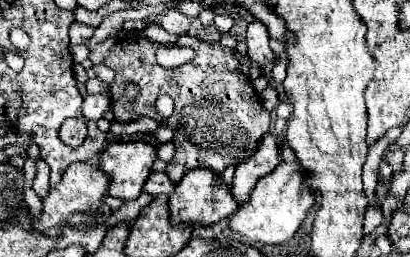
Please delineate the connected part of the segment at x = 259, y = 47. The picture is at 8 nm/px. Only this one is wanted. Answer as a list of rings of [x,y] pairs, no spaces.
[[[253,20],[247,28],[245,40],[247,40],[247,56],[251,66],[263,70],[265,66],[271,66],[275,62],[275,54],[269,48],[269,32],[263,22]]]

